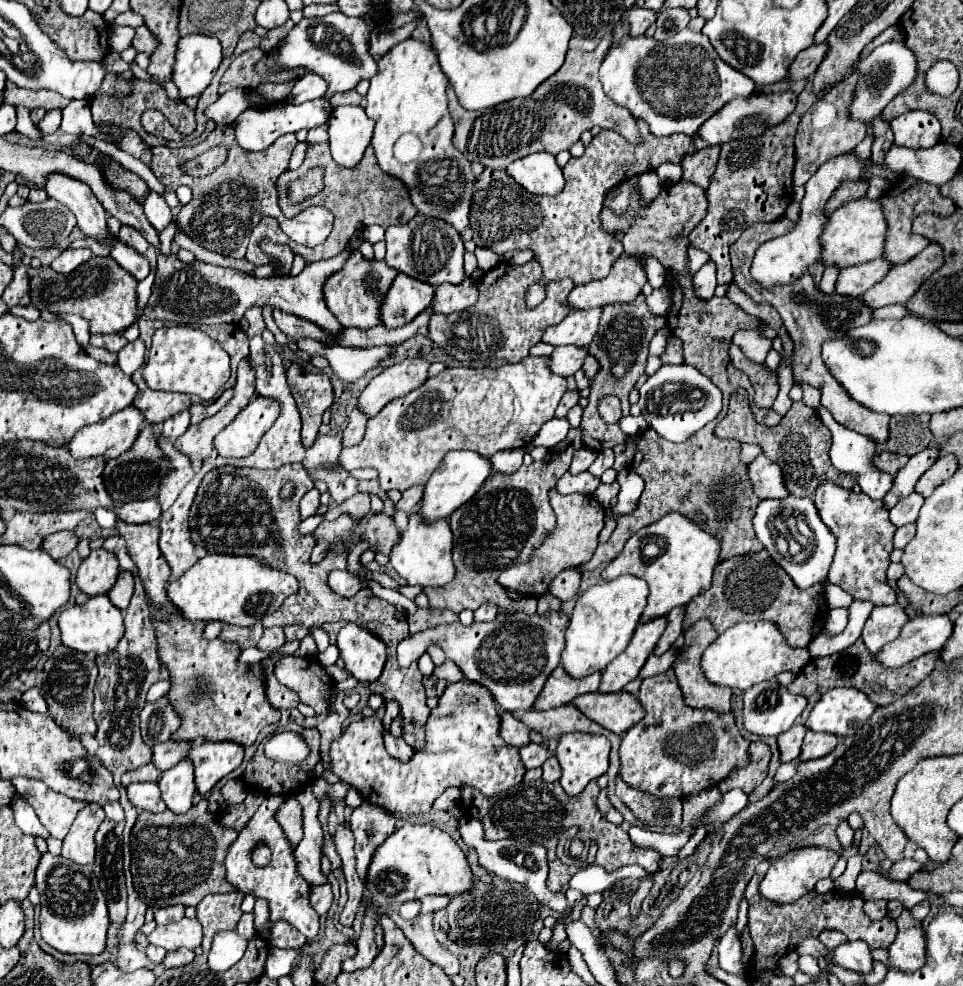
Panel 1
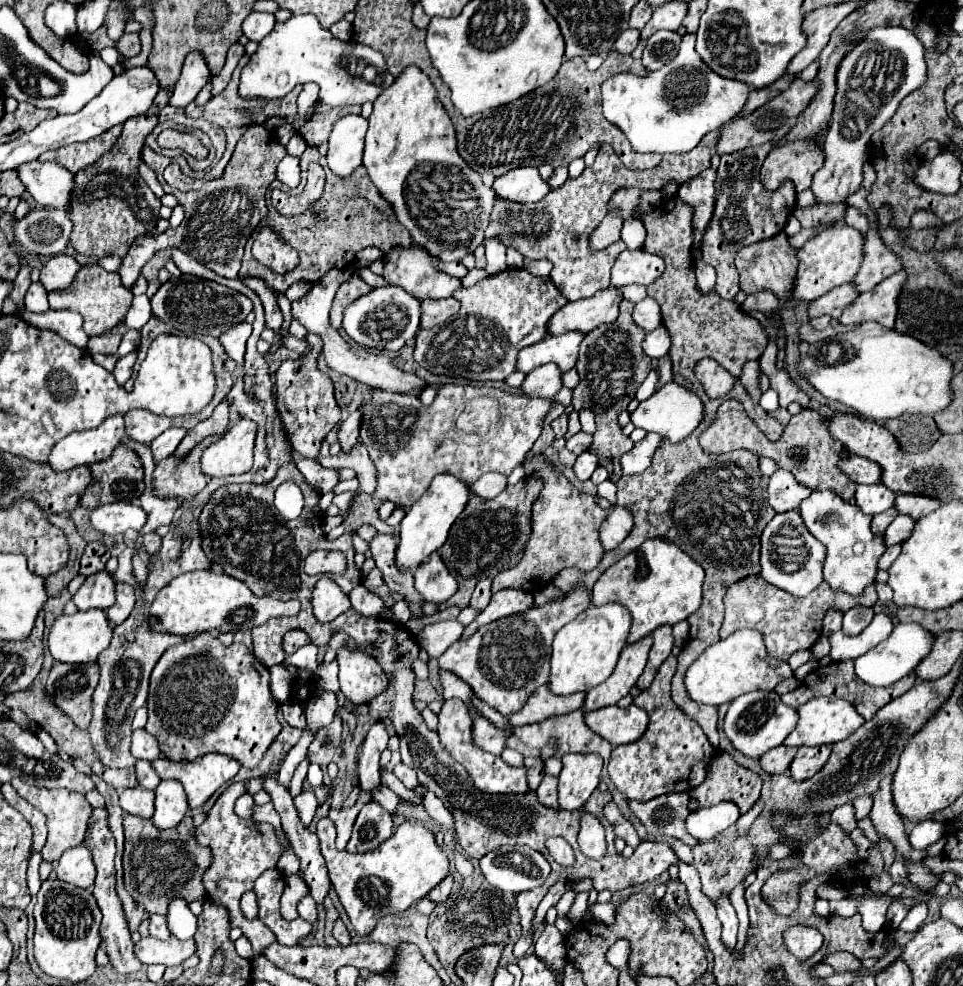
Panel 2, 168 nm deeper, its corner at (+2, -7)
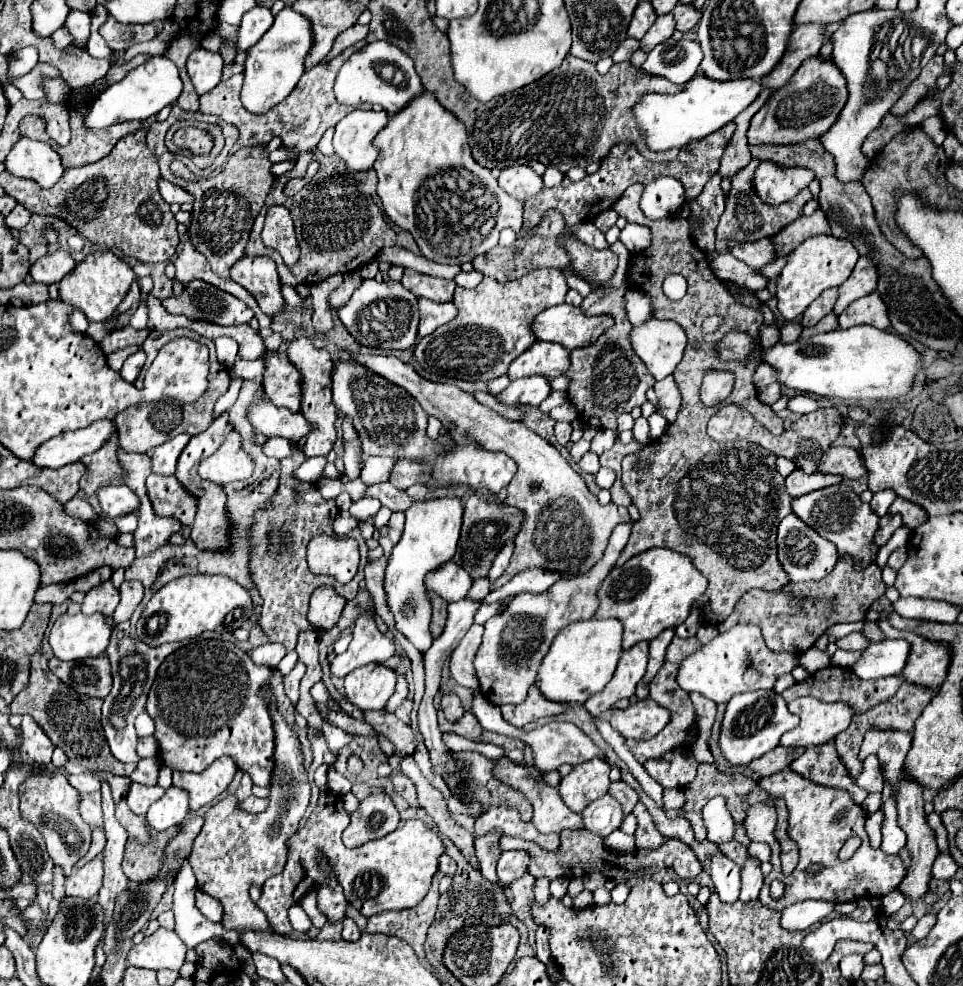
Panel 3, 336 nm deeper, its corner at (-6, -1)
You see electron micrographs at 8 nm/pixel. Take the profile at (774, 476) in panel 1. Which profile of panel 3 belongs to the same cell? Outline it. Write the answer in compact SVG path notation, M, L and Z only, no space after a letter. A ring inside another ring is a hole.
M794 470L788 478L786 478L786 492L792 498L810 494L814 490L832 486L842 482L842 476L832 476L832 474L804 474L802 470Z

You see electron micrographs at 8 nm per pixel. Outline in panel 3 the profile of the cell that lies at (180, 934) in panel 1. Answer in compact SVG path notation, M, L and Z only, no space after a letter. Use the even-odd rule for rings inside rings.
M158 928L154 934L146 936L140 944L132 946L128 954L130 966L140 968L168 968L168 970L180 970L186 956L186 944L176 936L176 932Z

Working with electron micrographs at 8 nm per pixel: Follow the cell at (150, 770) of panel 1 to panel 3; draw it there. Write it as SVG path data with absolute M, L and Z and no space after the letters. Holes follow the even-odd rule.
M42 652L32 656L30 682L10 704L12 714L34 716L34 720L50 736L52 744L60 746L66 752L70 762L84 766L88 770L104 770L104 772L118 774L118 776L130 776L136 770L136 764L124 764L112 756L112 752L104 740L104 732L102 732L102 724L100 724L100 708L102 708L102 700L82 696L82 694L74 692L72 688L68 688L66 684L62 684L50 672L48 658Z

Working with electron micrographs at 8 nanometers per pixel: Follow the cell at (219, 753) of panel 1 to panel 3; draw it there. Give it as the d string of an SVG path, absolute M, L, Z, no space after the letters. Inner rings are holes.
M220 756L204 772L174 772L172 784L188 790L190 810L198 810L220 796L238 772L236 762L230 756Z

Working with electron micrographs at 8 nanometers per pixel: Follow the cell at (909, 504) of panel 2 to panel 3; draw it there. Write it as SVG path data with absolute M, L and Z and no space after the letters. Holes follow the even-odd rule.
M896 498L894 500L894 504L890 506L890 512L892 514L902 514L902 518L904 518L904 524L908 526L908 528L918 528L918 524L922 524L922 522L926 522L926 518L928 518L928 512L922 508L922 506L918 506L918 504L914 504L914 502L910 502L910 500L906 500L906 498Z

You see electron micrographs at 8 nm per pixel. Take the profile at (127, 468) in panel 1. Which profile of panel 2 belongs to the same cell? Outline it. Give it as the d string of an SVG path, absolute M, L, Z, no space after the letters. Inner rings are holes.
M116 446L114 454L110 454L110 458L96 462L90 466L92 470L92 482L90 486L82 492L80 498L80 506L94 510L102 504L110 504L110 502L128 502L128 504L138 504L138 496L144 490L144 470L140 464L140 458L128 450L126 446Z

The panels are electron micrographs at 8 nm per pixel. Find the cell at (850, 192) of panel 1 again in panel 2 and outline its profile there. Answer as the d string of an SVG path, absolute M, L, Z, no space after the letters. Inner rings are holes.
M814 204L810 208L796 208L794 216L800 218L802 228L814 228L818 224L836 224L844 218L846 204Z

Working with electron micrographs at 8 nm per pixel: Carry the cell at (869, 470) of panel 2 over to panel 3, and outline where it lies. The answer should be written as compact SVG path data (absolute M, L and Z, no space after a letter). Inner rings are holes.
M832 446L826 450L826 456L822 458L820 472L840 474L846 478L860 478L866 474L866 466L864 466L864 460L858 450L846 448L846 446L842 446L842 448Z

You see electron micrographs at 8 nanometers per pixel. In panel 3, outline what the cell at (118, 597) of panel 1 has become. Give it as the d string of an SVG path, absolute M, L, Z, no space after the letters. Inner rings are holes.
M138 580L124 582L120 586L120 604L118 604L116 612L112 614L112 620L116 624L124 622L124 620L130 620L132 612L138 608L138 604L142 602L142 598L144 598L144 586Z

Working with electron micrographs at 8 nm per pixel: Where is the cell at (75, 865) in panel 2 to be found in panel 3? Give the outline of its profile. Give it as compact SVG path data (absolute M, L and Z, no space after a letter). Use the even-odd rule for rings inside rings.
M96 856L78 872L66 878L66 894L94 898L102 886L102 860Z

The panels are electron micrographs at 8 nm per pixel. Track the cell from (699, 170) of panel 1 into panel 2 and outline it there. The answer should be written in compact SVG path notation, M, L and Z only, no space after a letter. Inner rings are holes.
M708 168L698 178L684 182L678 190L678 198L694 208L692 222L694 222L694 248L700 248L704 230L712 218L714 202L716 202L716 170Z

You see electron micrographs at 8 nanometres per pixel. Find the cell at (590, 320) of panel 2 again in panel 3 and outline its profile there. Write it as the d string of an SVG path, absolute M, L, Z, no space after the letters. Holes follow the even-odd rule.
M560 304L546 308L534 320L534 334L538 340L558 342L570 350L578 346L592 344L604 330L614 326L614 318L608 316L588 316L580 306Z

